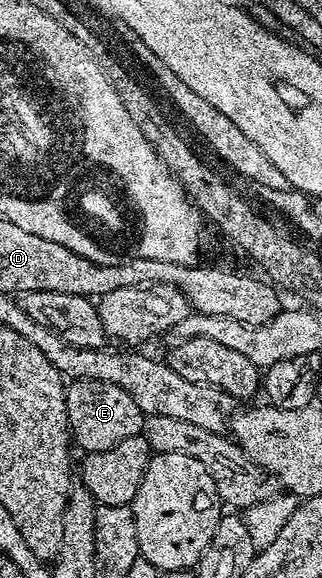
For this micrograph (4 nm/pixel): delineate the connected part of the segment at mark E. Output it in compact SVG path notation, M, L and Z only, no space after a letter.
M72 380L65 389L67 395L67 423L71 426L74 444L83 448L84 454L100 453L117 447L130 437L138 437L143 432L145 414L141 407L121 387L104 381Z

